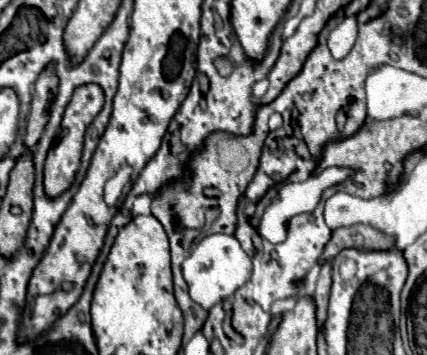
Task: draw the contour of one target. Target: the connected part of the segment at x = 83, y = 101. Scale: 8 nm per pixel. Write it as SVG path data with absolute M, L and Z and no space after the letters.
M88 83L88 85L80 85L68 107L66 107L66 113L64 113L64 119L62 119L62 133L56 141L56 145L48 151L48 157L46 157L46 165L44 165L44 191L48 197L58 197L60 193L64 193L72 181L74 181L74 175L76 175L76 169L80 167L80 157L82 157L82 141L84 141L84 133L86 133L86 127L92 123L92 119L100 113L104 105L104 91L100 89L100 85L94 85L94 83Z

